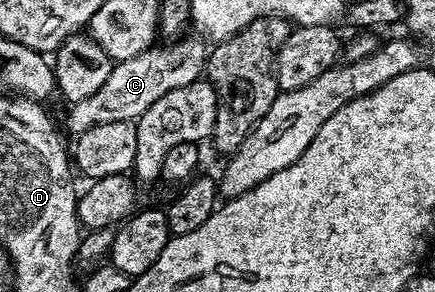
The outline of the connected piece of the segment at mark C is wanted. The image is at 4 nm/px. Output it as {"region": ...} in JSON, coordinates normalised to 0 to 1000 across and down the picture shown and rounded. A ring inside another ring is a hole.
{"region":[[[421,120],[372,154],[356,147],[345,164],[322,175],[322,188],[303,188],[303,202],[285,202],[264,219],[248,257],[239,298],[221,312],[221,325],[202,325],[202,339],[184,339],[159,363],[152,435],[163,466],[177,469],[193,449],[230,421],[308,414],[331,380],[359,353],[386,312],[439,291],[467,260],[478,192],[476,144],[462,123]]]}

